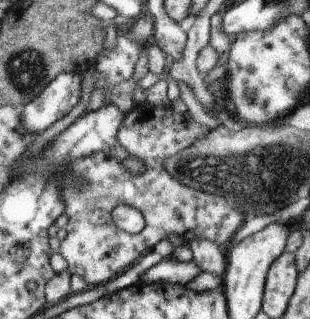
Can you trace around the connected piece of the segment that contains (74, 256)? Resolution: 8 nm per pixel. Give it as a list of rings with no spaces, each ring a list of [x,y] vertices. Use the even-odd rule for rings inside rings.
[[[136,104],[128,112],[118,138],[131,155],[147,164],[147,171],[134,174],[122,166],[113,155],[95,152],[72,161],[61,176],[61,197],[68,216],[67,235],[61,242],[60,254],[72,274],[85,278],[87,284],[105,285],[116,276],[132,268],[140,256],[150,252],[168,234],[177,234],[192,242],[206,237],[226,248],[238,229],[246,222],[240,209],[224,197],[198,190],[182,182],[165,170],[166,156],[174,156],[188,148],[196,138],[205,137],[210,130],[193,120],[189,113],[179,113],[172,106]],[[120,205],[140,209],[147,225],[138,234],[122,230],[113,219],[115,208]]]

